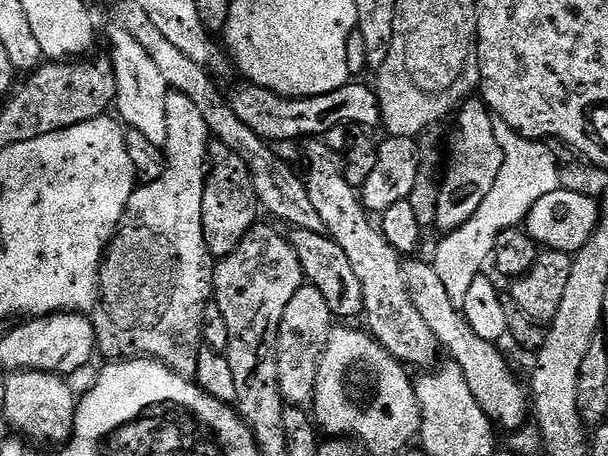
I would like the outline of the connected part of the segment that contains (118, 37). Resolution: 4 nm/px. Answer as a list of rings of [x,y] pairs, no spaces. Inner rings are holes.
[[[122,26],[114,27],[109,35],[109,43],[113,46],[111,58],[117,82],[115,111],[121,114],[126,128],[143,133],[152,143],[164,148],[167,141],[167,97],[170,87],[159,73],[158,66],[148,56],[147,50],[139,45],[139,41]]]

